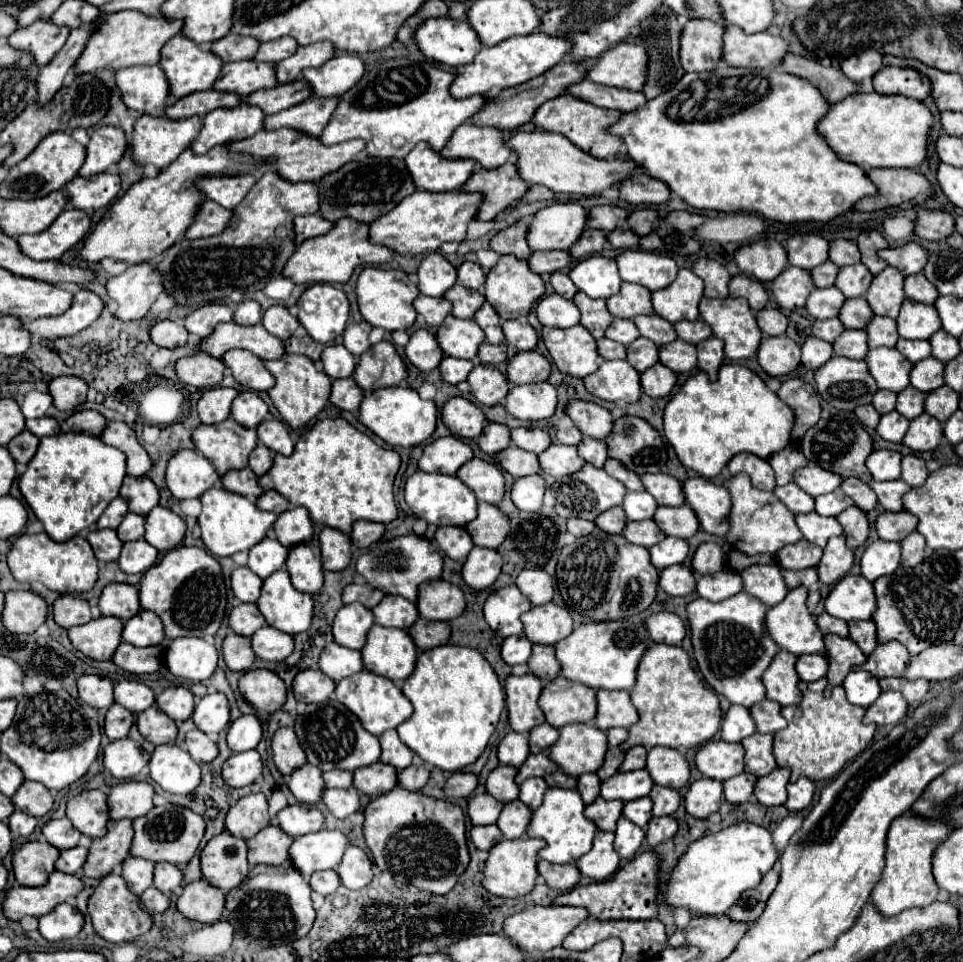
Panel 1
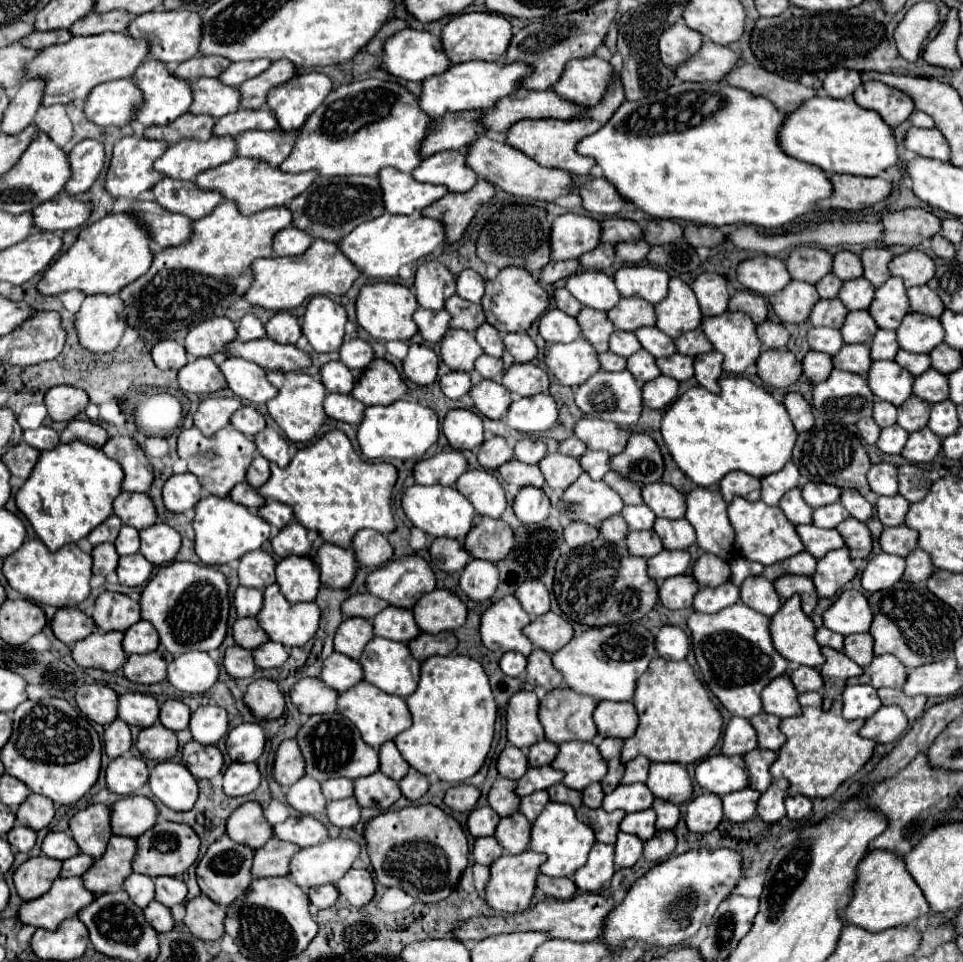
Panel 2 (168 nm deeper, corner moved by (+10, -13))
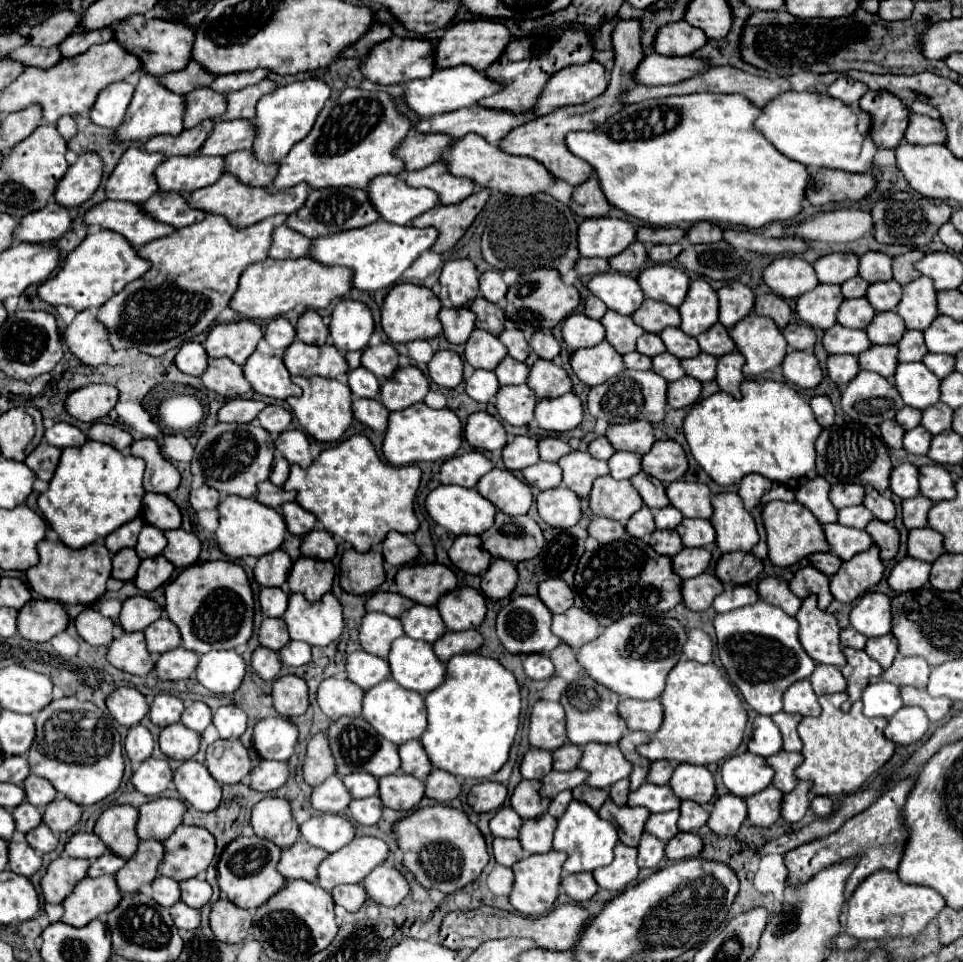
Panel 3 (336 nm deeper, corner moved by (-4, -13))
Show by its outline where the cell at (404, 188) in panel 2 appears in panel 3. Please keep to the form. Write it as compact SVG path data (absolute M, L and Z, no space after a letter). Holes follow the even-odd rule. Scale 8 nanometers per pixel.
M378 175L376 179L372 179L368 183L366 193L368 193L368 201L378 211L380 219L384 219L388 223L396 223L396 225L408 225L410 219L414 219L416 215L422 215L424 211L438 205L438 199L436 199L434 191L428 191L424 187L422 189L412 189L404 183L402 175Z

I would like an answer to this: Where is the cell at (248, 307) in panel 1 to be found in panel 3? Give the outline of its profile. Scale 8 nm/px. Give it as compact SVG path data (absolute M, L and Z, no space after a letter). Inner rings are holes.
M276 317L264 331L264 339L272 347L272 353L282 355L296 339L296 329L286 317Z

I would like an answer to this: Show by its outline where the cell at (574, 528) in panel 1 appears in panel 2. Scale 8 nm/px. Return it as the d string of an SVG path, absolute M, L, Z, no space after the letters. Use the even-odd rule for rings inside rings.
M570 523L564 529L564 541L570 547L578 547L578 545L586 545L590 543L594 537L598 537L598 529L596 527L586 527L586 523Z

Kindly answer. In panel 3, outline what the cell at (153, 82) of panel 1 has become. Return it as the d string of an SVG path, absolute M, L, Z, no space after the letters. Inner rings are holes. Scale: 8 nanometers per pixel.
M118 81L118 83L104 87L98 93L94 107L90 109L92 123L100 127L116 129L126 115L126 107L130 105L132 93L134 93L134 87L126 81Z

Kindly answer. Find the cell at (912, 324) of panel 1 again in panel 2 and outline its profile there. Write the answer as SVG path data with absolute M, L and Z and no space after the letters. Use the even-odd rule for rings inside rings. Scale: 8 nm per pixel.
M908 313L896 329L900 349L912 353L928 353L942 343L942 325L934 317Z

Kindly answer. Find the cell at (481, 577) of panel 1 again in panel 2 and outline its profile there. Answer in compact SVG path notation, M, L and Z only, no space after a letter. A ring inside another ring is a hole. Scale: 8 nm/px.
M470 559L460 575L460 589L472 601L486 601L494 595L498 585L498 569L490 561Z

